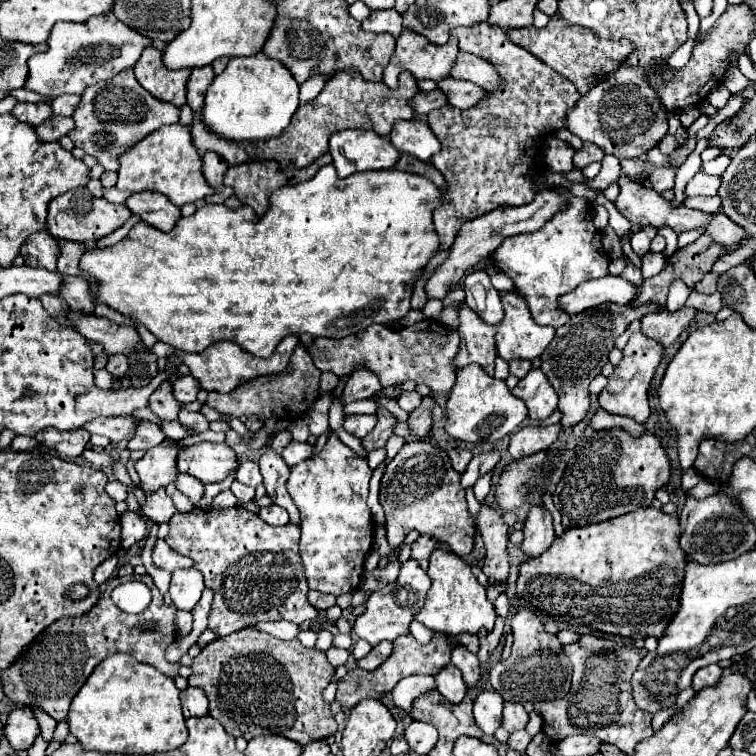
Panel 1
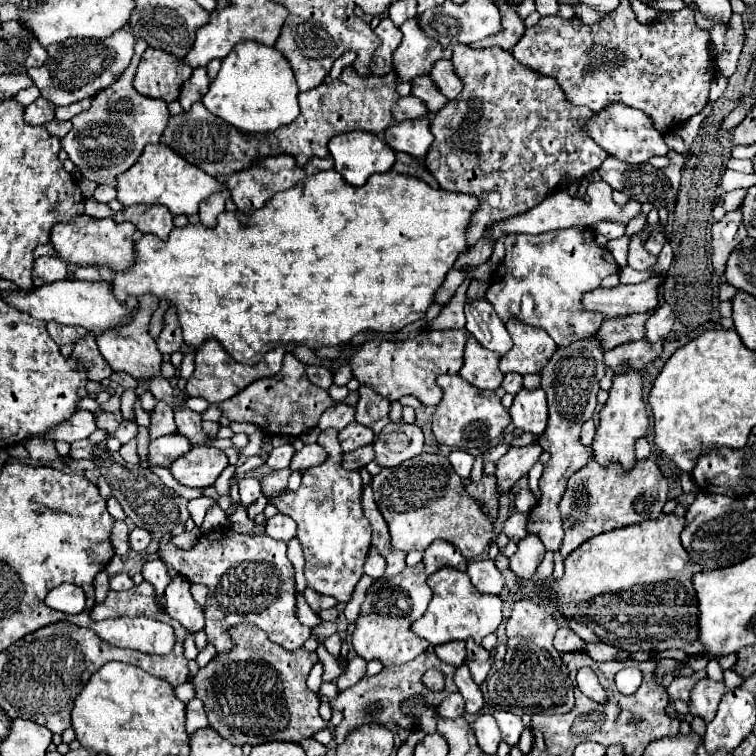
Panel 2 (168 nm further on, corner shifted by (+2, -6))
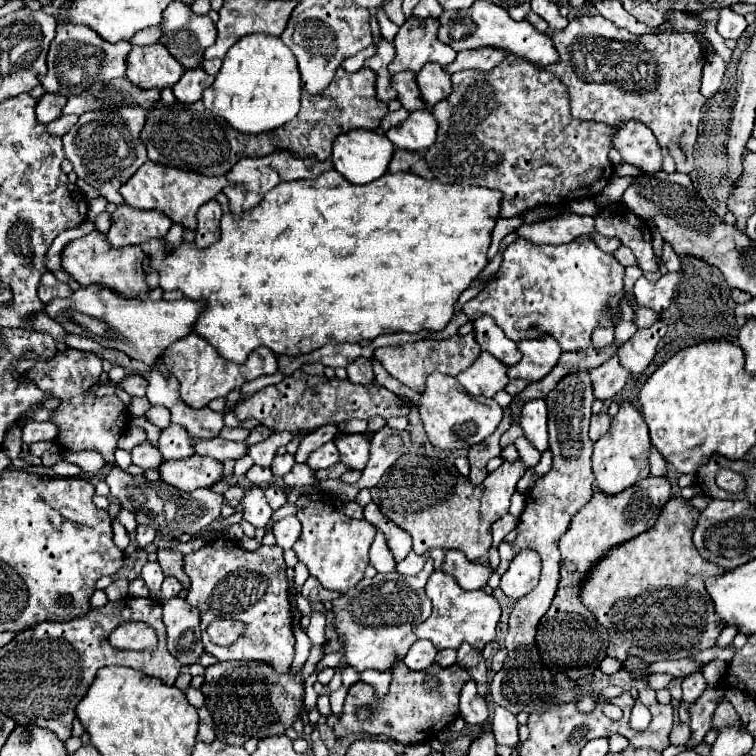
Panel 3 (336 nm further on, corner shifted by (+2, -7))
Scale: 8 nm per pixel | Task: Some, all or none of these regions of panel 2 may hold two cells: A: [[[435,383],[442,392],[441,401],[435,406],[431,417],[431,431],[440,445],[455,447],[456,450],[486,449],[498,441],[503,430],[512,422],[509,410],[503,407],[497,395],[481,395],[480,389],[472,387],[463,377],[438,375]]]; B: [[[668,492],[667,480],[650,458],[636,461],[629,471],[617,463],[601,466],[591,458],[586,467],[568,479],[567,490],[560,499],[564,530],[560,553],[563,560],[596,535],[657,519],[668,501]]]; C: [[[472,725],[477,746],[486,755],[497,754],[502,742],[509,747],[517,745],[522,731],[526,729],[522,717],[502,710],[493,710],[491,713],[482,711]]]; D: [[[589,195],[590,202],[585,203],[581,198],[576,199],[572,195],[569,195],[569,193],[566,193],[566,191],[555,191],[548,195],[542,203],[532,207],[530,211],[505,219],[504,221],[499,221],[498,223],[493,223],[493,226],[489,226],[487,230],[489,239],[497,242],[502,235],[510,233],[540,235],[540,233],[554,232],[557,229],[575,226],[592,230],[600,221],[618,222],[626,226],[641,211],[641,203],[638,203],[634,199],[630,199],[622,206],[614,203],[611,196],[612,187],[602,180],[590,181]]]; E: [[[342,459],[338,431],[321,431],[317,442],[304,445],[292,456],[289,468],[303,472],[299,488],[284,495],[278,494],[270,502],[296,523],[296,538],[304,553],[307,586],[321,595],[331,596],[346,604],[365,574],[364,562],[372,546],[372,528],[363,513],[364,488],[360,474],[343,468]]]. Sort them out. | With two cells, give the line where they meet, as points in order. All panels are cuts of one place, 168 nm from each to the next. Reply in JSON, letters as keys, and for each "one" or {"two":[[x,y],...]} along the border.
{"A":"one","B":"one","C":{"two":[[491,713],[496,721],[502,741]]},"D":"one","E":{"two":[[316,443],[327,454],[327,458],[322,463],[310,466],[303,472]]}}

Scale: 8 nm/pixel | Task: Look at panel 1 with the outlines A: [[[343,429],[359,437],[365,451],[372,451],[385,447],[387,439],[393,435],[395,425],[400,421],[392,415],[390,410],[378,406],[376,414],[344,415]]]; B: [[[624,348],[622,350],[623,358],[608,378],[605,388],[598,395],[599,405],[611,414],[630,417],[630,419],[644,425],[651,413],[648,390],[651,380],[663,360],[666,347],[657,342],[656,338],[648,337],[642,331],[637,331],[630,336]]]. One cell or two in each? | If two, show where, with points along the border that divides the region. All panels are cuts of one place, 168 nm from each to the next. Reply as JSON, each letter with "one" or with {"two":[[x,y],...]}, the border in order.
{"A":{"two":[[376,413],[377,421],[372,430],[361,439]]},"B":"one"}

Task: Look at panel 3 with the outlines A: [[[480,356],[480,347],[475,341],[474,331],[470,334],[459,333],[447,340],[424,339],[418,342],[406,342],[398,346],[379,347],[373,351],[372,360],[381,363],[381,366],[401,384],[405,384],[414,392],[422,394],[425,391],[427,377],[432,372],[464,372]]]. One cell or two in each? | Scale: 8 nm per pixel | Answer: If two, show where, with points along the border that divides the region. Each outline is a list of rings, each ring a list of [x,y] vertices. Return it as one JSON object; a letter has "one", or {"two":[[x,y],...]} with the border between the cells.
{"A":"one"}

